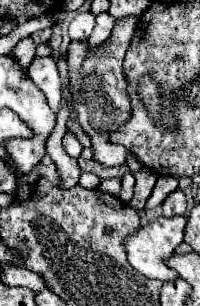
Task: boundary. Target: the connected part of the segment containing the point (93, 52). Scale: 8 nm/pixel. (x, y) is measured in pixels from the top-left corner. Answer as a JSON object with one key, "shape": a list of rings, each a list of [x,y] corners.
{"shape":[[[138,16],[118,18],[114,30],[106,42],[100,46],[92,46],[86,40],[74,40],[68,46],[68,68],[70,68],[70,92],[74,110],[78,114],[80,126],[90,132],[94,158],[104,166],[118,166],[126,162],[126,148],[114,146],[108,142],[110,134],[116,132],[120,124],[130,118],[130,96],[128,96],[128,80],[122,68],[124,54],[130,48],[130,42],[136,32]]]}

